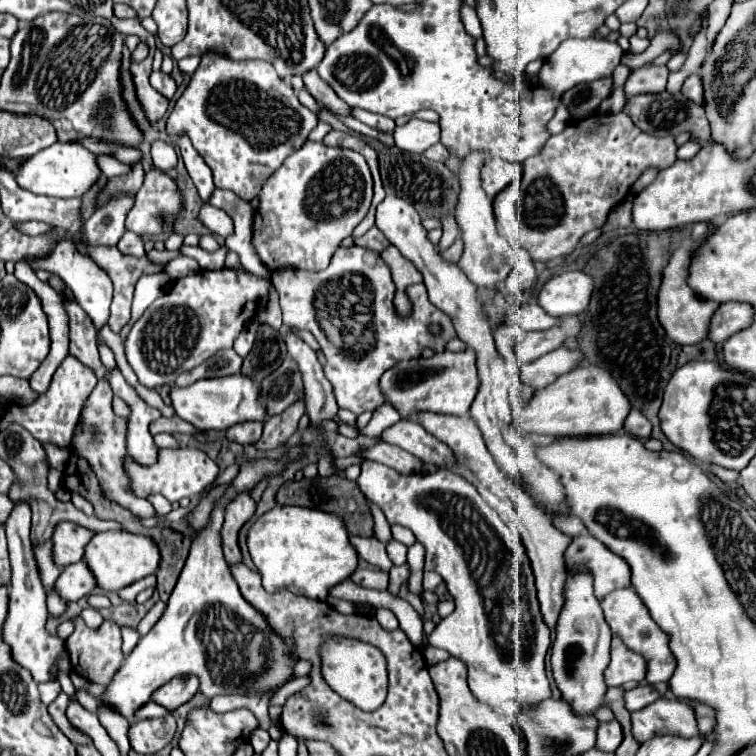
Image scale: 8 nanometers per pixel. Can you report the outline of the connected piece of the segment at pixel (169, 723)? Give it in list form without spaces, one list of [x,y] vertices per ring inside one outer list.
[[[166,715],[160,719],[136,721],[128,729],[128,739],[136,753],[154,755],[172,741],[174,733],[176,733],[176,719],[172,715]]]

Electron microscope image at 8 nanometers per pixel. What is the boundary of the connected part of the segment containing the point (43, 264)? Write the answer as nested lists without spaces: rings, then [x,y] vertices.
[[[62,239],[58,241],[58,247],[54,249],[54,253],[46,259],[38,259],[38,261],[28,261],[30,267],[34,269],[44,269],[50,273],[58,273],[62,277],[62,281],[72,289],[78,305],[92,317],[96,329],[100,329],[108,317],[110,317],[110,301],[112,301],[112,281],[106,275],[106,271],[102,267],[98,267],[90,255],[82,253],[78,249],[78,245],[74,245],[74,241],[70,239]]]

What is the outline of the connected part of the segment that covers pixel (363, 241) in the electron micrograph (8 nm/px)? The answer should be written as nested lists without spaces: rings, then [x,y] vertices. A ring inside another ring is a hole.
[[[372,227],[366,235],[362,235],[362,237],[358,237],[356,239],[356,245],[362,245],[362,247],[368,247],[368,249],[374,249],[374,251],[384,251],[386,247],[390,247],[390,241],[382,235],[382,231],[380,229],[376,229],[376,227]]]

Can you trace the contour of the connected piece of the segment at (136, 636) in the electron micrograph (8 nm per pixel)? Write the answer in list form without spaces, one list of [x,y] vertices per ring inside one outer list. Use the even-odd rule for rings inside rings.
[[[122,625],[120,631],[122,631],[122,639],[124,639],[122,649],[124,649],[124,655],[128,655],[128,653],[136,647],[136,643],[140,641],[140,633],[138,633],[138,629],[134,629],[134,627],[126,627],[126,625]]]

